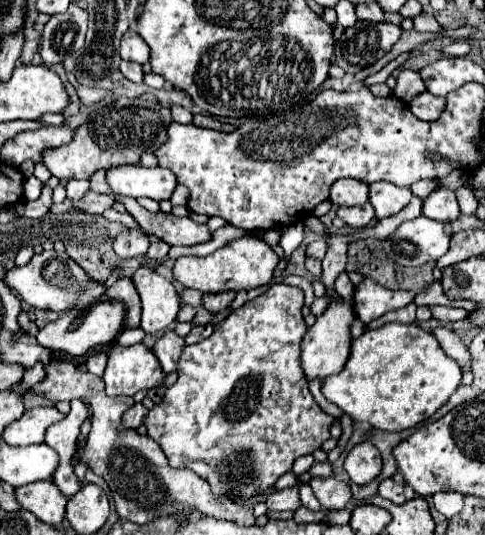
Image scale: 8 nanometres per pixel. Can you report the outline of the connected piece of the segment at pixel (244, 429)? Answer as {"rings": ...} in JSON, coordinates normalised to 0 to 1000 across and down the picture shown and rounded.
{"rings":[[[575,529],[476,581],[443,607],[431,634],[381,645],[365,682],[365,716],[340,731],[336,750],[320,757],[299,783],[303,813],[332,832],[348,869],[386,873],[427,895],[447,933],[476,929],[476,936],[509,936],[526,925],[542,925],[584,884],[600,880],[612,854],[645,847],[682,817],[678,798],[691,783],[641,742],[621,686],[616,645],[633,619],[621,574],[625,544]]]}

